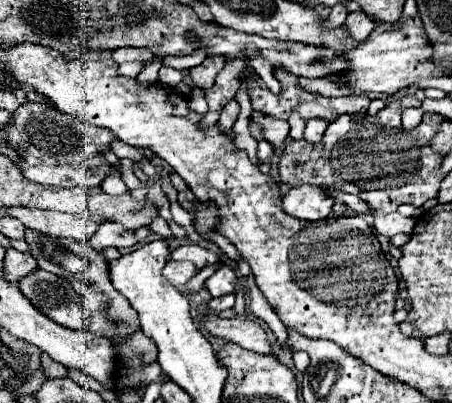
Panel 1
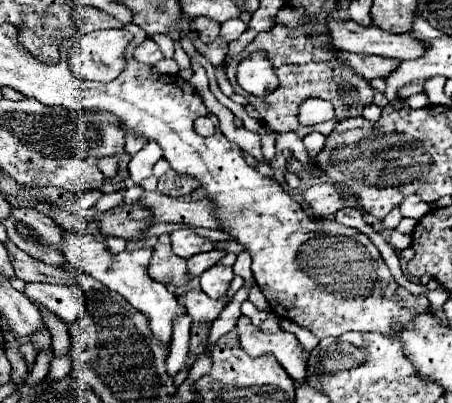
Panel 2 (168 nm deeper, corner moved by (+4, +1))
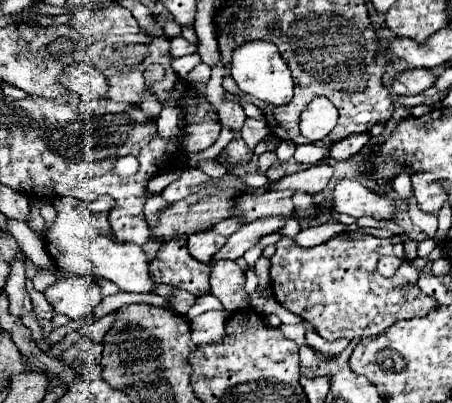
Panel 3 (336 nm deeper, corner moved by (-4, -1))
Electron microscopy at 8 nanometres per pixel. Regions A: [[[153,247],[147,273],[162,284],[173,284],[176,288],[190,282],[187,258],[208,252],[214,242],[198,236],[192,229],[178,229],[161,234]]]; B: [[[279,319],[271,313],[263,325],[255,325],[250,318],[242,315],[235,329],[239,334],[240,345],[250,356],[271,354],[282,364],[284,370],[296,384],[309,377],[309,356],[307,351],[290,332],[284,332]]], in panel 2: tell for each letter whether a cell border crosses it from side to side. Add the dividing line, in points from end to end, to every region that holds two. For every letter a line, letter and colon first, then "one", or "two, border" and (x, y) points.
A: two, border (170, 233), (171, 249), (177, 255), (186, 258)
B: one

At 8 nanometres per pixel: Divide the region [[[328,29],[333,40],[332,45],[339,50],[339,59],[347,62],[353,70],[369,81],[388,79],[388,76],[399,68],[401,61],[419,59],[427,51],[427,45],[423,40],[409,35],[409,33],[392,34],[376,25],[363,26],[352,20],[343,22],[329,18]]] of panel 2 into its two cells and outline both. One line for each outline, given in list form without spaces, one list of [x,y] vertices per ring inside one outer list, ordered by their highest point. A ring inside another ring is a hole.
[[[334,18],[328,19],[328,33],[332,37],[332,45],[335,46],[339,52],[346,51],[349,53],[378,55],[383,58],[393,58],[401,61],[419,59],[427,51],[427,45],[416,38],[415,36],[407,34],[392,34],[387,30],[382,30],[376,25],[363,26],[357,24],[352,20],[340,21]]]
[[[341,51],[338,53],[341,61],[347,62],[349,66],[369,81],[372,79],[388,79],[392,72],[396,71],[401,60],[383,58],[378,55],[349,53]]]

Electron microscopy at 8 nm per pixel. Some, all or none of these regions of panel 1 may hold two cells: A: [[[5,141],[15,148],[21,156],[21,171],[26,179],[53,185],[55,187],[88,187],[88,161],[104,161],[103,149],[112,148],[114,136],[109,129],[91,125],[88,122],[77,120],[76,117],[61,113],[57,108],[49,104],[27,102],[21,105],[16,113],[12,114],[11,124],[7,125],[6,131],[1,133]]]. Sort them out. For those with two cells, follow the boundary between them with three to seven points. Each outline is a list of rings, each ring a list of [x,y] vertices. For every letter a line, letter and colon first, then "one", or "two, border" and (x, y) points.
A: one

